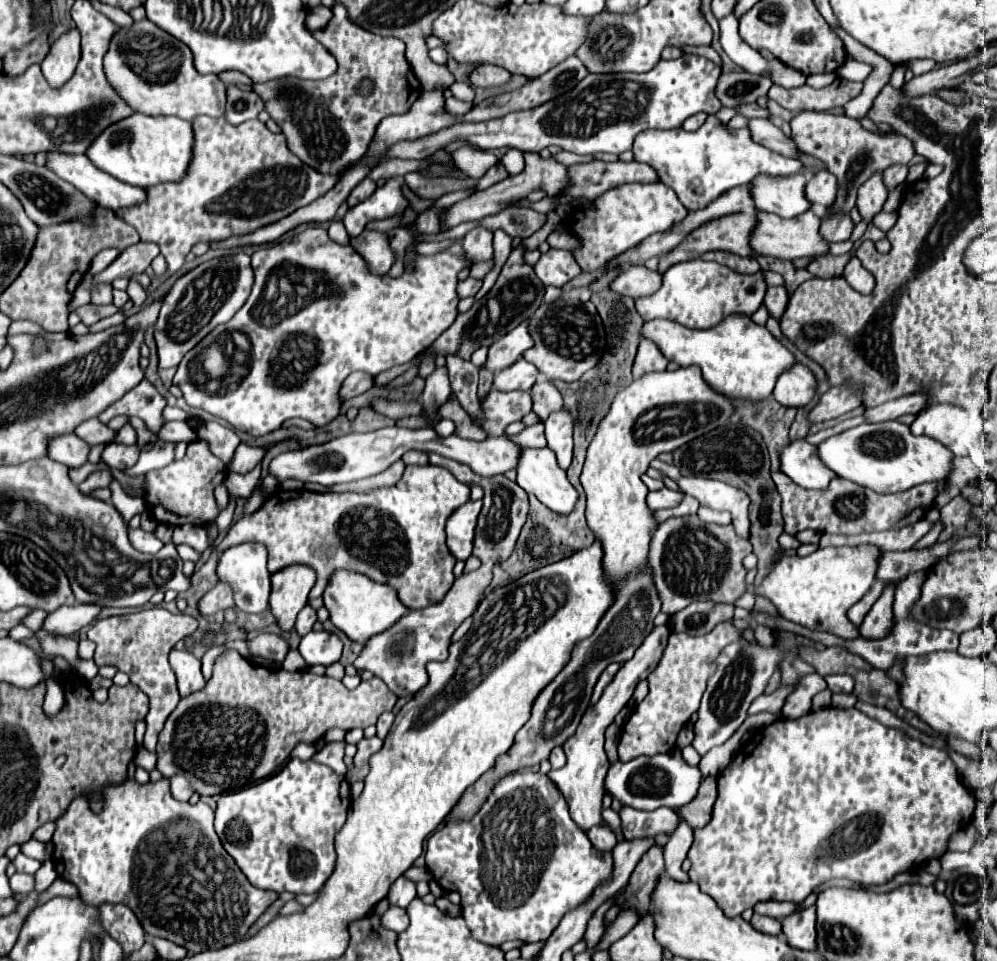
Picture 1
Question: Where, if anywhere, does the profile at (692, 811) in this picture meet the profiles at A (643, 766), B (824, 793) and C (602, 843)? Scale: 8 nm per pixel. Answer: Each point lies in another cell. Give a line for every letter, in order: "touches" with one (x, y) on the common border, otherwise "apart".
A: touches (695, 795)
B: touches (712, 806)
C: apart

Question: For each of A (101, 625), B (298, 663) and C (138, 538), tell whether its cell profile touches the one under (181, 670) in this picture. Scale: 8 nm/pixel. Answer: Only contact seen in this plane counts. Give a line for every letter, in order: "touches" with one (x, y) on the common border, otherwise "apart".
A: touches (173, 673)
B: apart
C: apart

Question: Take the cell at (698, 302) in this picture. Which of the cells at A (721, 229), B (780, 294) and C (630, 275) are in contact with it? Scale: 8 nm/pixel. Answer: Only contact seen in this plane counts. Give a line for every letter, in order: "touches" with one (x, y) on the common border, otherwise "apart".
A: touches (682, 261)
B: touches (764, 295)
C: touches (655, 291)

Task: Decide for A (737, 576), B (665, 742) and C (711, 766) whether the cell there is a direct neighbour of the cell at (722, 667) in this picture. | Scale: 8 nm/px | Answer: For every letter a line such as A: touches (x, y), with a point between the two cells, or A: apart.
A: apart
B: touches (714, 670)
C: touches (720, 744)

